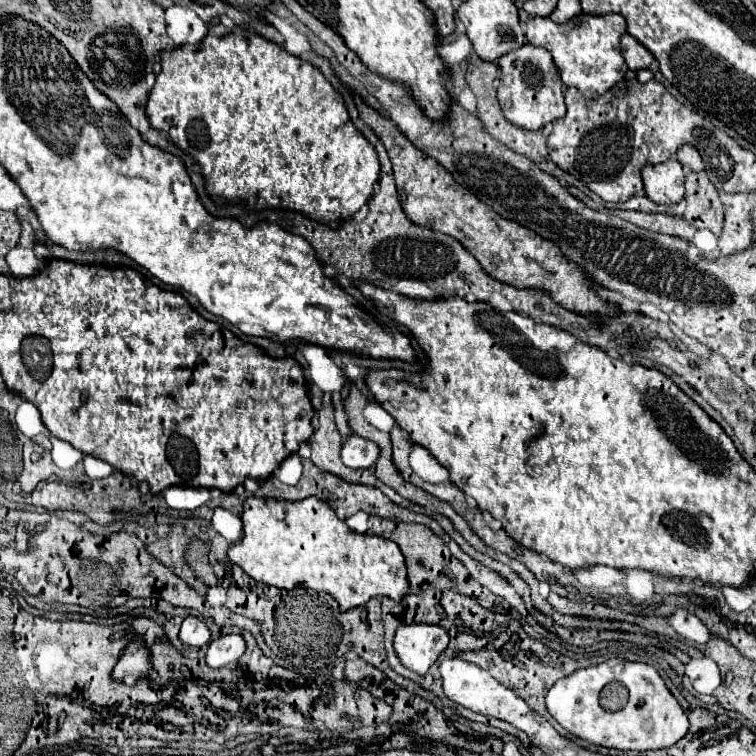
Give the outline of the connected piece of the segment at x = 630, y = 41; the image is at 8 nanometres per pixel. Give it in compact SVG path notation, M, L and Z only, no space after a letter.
M626 33L622 37L622 43L620 45L622 45L622 55L626 59L628 69L640 71L640 69L650 69L652 67L652 63L654 63L652 53L642 43L638 43L632 35Z

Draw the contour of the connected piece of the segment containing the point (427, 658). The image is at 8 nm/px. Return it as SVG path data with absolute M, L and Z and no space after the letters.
M410 623L400 625L394 637L394 649L402 665L424 675L438 655L448 647L448 633L440 625Z

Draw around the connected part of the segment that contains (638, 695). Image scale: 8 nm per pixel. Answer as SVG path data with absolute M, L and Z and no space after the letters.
M610 659L596 667L578 669L572 675L556 681L546 693L546 709L568 733L586 739L588 743L622 751L670 747L678 743L690 727L686 713L668 691L658 671L646 663L630 661L624 663Z

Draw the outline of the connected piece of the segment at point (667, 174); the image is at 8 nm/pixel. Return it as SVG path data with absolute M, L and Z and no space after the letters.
M676 159L644 167L642 179L646 197L658 205L678 203L684 197L684 171Z

